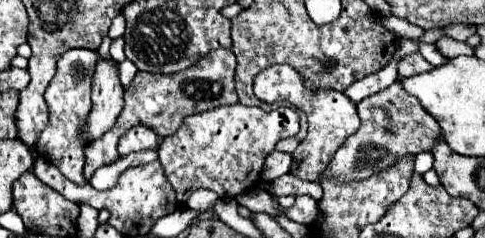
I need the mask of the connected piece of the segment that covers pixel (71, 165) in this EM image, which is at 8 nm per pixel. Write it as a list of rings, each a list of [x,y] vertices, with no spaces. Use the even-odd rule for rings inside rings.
[[[69,49],[59,57],[57,61],[57,73],[55,79],[51,79],[47,91],[45,91],[45,101],[49,105],[49,125],[41,133],[41,139],[37,143],[37,151],[53,163],[67,179],[71,179],[77,185],[85,185],[83,177],[83,143],[79,133],[83,131],[85,119],[91,111],[91,79],[95,73],[95,65],[99,61],[97,51],[87,51],[87,49]]]

